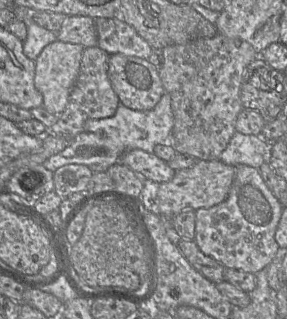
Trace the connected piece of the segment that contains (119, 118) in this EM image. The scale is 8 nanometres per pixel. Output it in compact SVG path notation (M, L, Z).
M165 92L157 105L148 111L132 110L119 103L116 113L103 119L89 119L84 124L84 132L77 135L60 153L48 158L42 165L52 173L67 164L82 164L93 173L106 171L119 163L121 155L132 149L152 153L157 144L169 143L174 126L171 97Z

